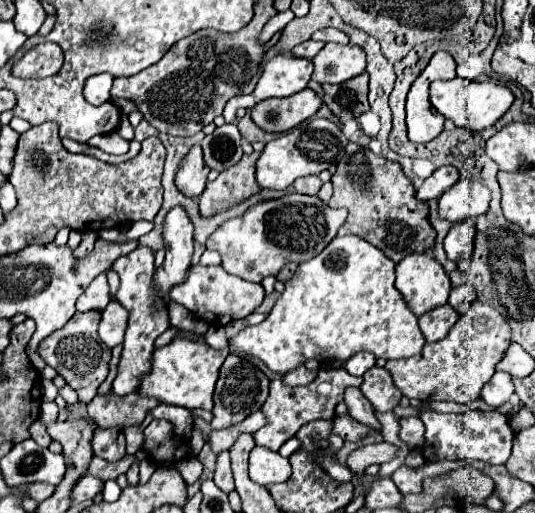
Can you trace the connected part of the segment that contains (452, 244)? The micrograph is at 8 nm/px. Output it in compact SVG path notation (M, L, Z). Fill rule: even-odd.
M475 217L455 223L445 237L447 257L455 263L461 259L471 259L473 241L475 241Z

